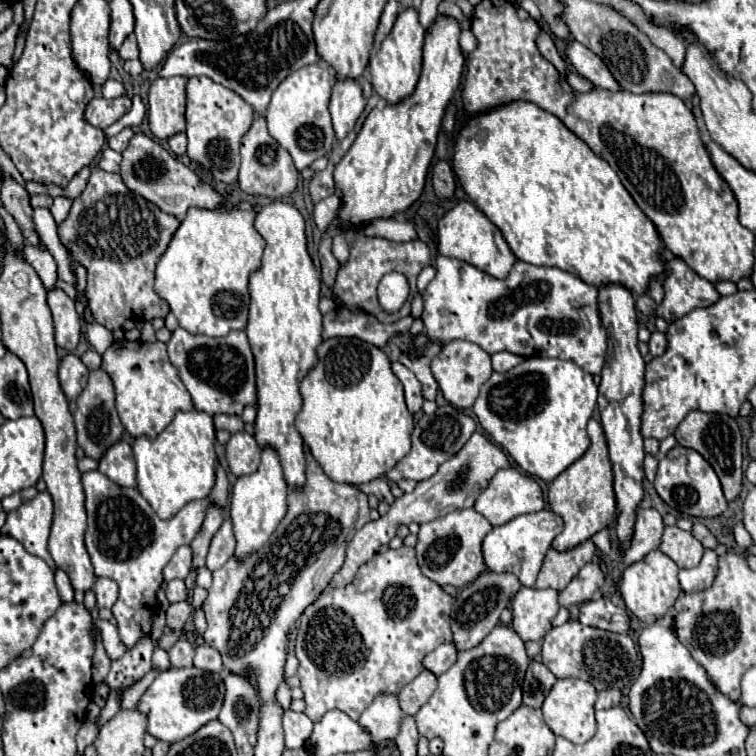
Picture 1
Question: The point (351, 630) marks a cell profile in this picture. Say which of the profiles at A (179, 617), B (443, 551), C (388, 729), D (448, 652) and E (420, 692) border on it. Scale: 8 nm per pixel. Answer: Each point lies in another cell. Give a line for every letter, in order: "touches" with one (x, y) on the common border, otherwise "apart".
A: apart
B: touches (422, 572)
C: touches (372, 701)
D: touches (431, 651)
E: touches (409, 681)

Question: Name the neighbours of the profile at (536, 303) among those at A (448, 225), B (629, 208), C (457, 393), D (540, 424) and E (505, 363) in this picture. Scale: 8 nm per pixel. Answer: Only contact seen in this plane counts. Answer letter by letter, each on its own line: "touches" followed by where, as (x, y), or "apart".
A: touches (478, 267)
B: touches (560, 269)
C: touches (472, 343)
D: touches (563, 359)
E: touches (510, 351)

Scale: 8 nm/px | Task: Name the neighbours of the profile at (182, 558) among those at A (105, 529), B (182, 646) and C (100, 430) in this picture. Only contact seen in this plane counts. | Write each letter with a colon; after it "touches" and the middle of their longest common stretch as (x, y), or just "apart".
A: touches (170, 559)
B: apart
C: apart

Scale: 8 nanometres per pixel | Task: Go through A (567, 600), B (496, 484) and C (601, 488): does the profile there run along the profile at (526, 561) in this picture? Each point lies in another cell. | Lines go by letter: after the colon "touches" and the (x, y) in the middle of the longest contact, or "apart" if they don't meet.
A: apart
B: touches (516, 516)
C: touches (562, 528)

